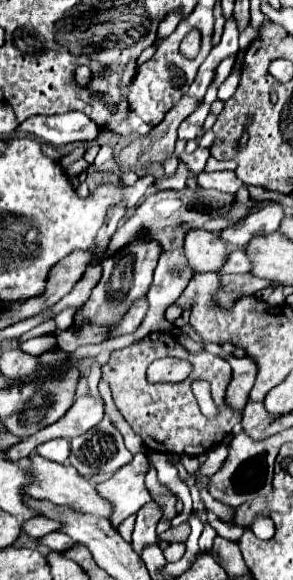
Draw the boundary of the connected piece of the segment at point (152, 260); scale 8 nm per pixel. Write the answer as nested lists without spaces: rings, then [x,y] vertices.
[[[138,235],[126,247],[122,247],[120,251],[104,259],[102,279],[92,289],[92,297],[88,299],[88,303],[80,307],[80,311],[76,313],[74,325],[82,325],[82,319],[94,319],[94,323],[102,323],[106,327],[112,327],[114,323],[118,323],[118,319],[122,319],[122,315],[126,313],[126,307],[130,307],[130,301],[146,297],[160,253],[162,249],[154,239],[150,239],[148,235]]]

